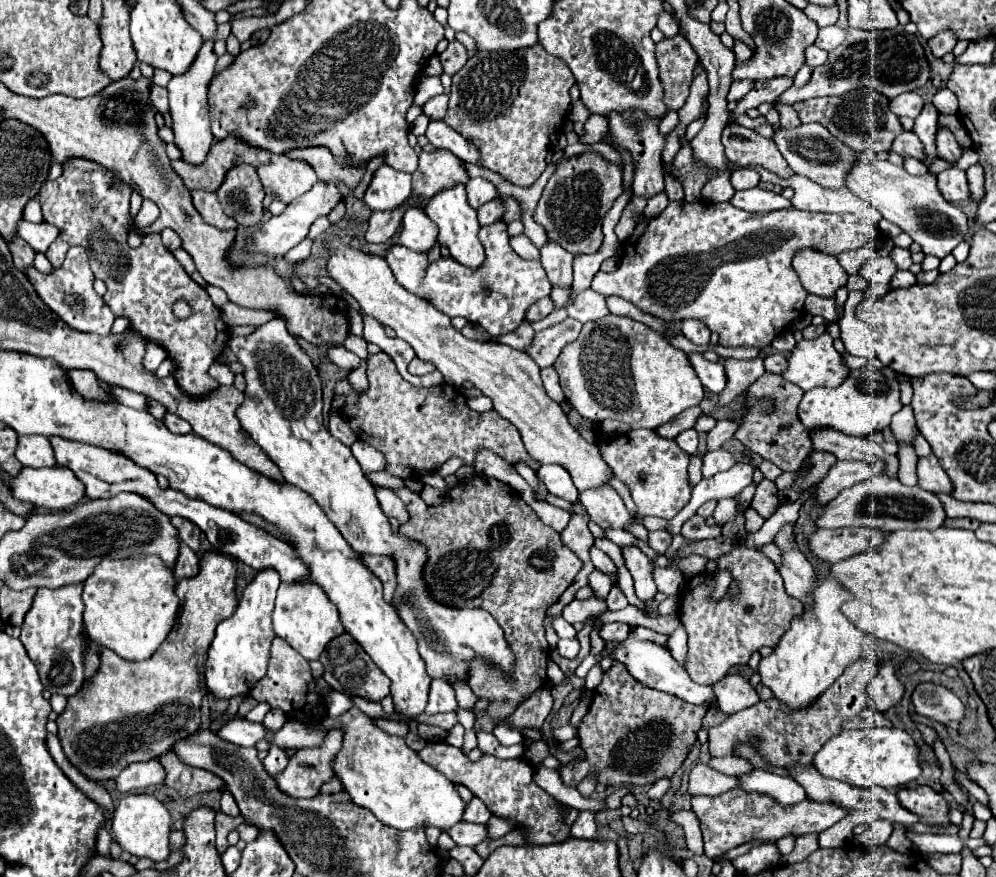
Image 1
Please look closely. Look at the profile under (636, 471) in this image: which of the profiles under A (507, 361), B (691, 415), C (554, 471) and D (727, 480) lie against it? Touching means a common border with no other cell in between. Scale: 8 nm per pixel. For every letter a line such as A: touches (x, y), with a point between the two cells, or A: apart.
A: touches (603, 458)
B: touches (662, 436)
C: apart
D: touches (683, 506)

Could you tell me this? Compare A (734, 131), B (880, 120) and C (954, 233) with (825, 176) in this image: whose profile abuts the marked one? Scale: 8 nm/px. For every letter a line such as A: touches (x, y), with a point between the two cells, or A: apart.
A: touches (782, 156)
B: touches (831, 134)
C: touches (849, 168)

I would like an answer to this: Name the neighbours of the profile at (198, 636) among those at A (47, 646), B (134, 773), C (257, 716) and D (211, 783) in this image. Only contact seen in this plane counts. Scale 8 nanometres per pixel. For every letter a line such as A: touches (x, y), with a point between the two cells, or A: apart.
A: touches (76, 693)
B: touches (132, 763)
C: apart
D: touches (164, 753)

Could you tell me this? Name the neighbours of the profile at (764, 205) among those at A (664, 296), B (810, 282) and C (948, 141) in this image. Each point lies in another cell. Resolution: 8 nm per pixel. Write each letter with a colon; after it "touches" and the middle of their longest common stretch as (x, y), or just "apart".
A: touches (756, 212)
B: apart
C: apart

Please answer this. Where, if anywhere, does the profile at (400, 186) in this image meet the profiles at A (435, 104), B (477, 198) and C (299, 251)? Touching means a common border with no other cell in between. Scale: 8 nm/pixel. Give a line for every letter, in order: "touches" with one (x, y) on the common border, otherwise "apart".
A: apart
B: apart
C: apart

